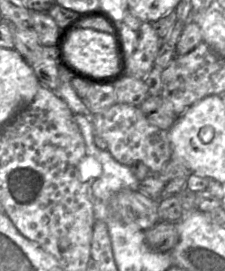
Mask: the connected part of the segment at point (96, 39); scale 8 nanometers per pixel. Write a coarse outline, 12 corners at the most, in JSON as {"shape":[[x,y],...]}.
{"shape":[[75,26],[61,56],[72,69],[117,69],[112,36]]}

